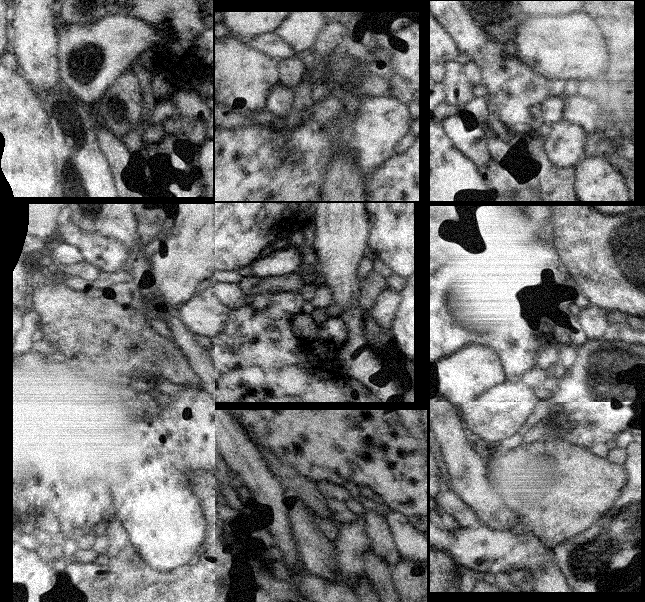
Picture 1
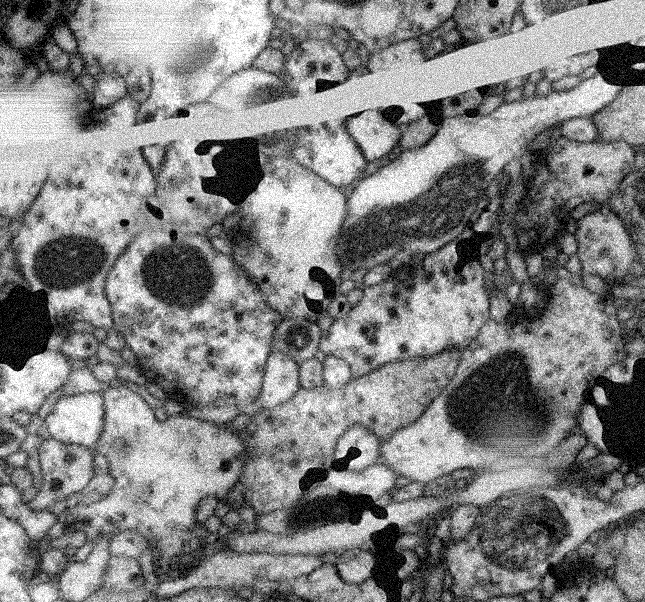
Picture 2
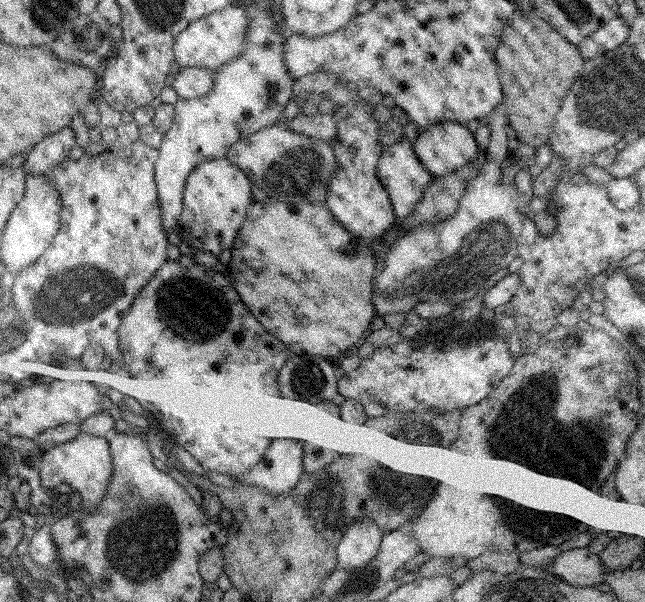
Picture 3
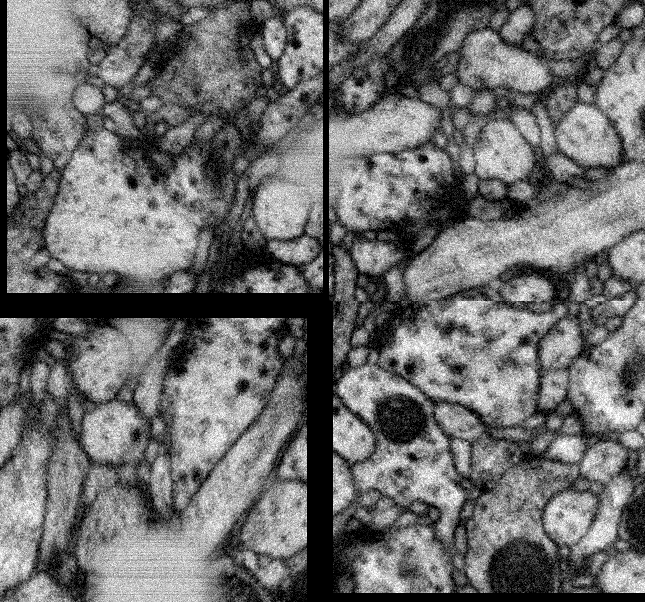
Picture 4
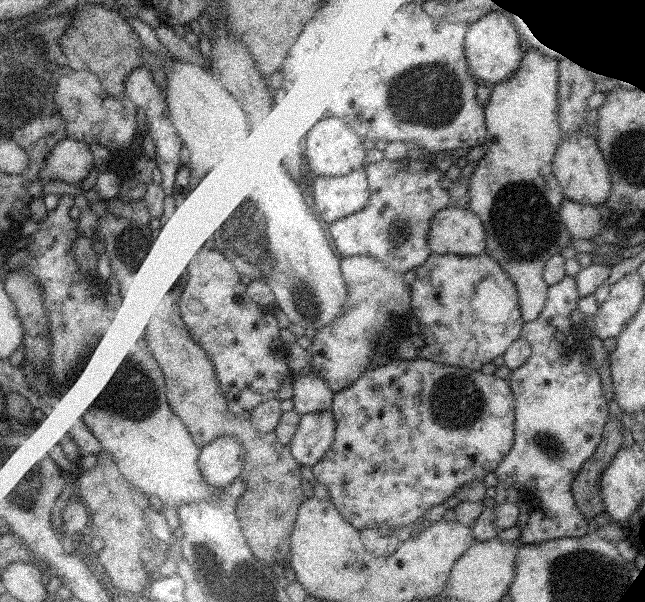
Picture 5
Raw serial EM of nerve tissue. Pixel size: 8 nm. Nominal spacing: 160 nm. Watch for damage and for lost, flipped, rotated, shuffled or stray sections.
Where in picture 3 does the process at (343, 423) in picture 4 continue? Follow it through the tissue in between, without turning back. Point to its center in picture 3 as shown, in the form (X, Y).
(404, 180)

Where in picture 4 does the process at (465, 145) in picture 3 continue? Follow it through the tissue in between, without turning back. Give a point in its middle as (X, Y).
(288, 519)

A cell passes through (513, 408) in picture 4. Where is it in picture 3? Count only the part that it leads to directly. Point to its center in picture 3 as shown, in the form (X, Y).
(215, 196)

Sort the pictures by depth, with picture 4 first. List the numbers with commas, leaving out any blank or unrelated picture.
4, 1, 5, 2, 3

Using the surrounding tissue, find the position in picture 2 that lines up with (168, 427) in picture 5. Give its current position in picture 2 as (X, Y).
(418, 426)

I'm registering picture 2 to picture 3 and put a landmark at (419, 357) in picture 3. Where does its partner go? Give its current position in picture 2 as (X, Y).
(403, 306)

